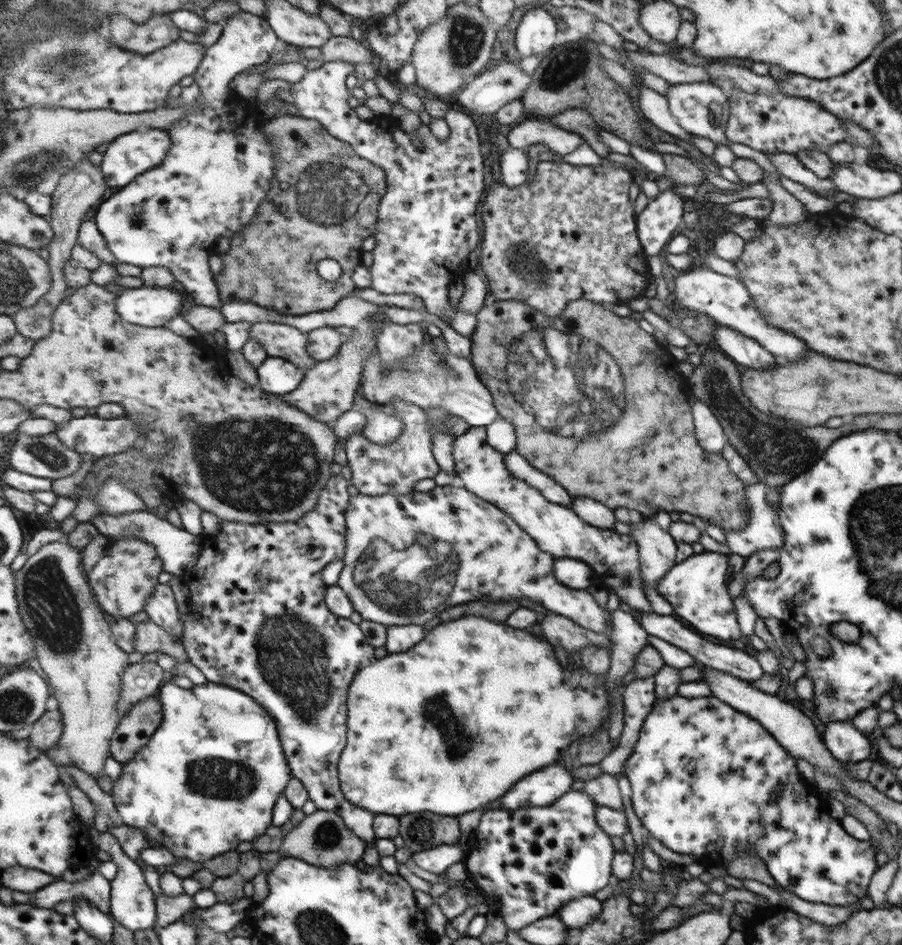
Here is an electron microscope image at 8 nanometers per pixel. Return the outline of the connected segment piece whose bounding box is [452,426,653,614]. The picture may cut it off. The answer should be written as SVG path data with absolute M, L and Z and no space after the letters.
M469 426L456 437L454 449L454 468L458 484L472 491L478 498L494 503L498 510L509 515L526 533L537 541L543 551L557 559L576 558L585 562L596 574L606 574L605 588L616 593L622 603L636 611L648 614L652 606L642 591L640 583L641 568L638 568L636 541L626 534L617 533L614 528L596 528L582 522L574 510L550 502L540 491L528 483L510 475L506 467L506 455L498 452L487 443L485 426Z

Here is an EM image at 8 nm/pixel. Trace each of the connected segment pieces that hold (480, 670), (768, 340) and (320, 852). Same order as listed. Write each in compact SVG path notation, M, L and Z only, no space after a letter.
M466 616L454 622L432 627L416 646L406 652L388 653L385 657L361 669L362 674L358 674L358 678L353 678L354 690L349 690L350 746L346 748L341 758L341 782L350 802L358 802L355 805L375 815L389 814L400 817L412 812L428 812L460 817L462 814L480 809L492 800L503 798L517 782L530 773L551 764L562 764L562 754L568 750L568 746L574 740L581 743L600 733L605 726L609 726L610 703L605 683L607 674L604 674L604 677L597 677L590 674L584 666L576 666L562 660L559 650L542 635L534 636L528 630L510 626L508 623L498 624L488 618L484 620L478 616Z
M697 264L687 271L679 272L674 282L674 292L672 292L673 297L676 297L675 302L672 302L674 307L699 309L703 313L715 317L722 326L729 326L740 334L755 338L756 342L760 342L774 356L781 356L791 362L803 358L805 352L809 352L810 348L804 339L797 337L794 333L769 325L765 321L761 312L754 307L749 290L739 279L718 274L706 265Z
M319 809L318 812L307 815L306 820L285 838L281 851L288 857L332 868L336 865L342 866L344 863L356 864L356 860L362 858L365 846L368 846L365 840L350 830L345 818L337 810Z

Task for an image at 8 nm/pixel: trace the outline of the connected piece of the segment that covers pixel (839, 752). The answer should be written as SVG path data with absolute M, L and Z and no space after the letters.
M849 721L829 722L824 728L826 748L842 763L857 763L868 759L872 739L857 730Z

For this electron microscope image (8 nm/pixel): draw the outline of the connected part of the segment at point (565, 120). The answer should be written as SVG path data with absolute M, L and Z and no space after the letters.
M570 107L558 115L556 126L582 135L582 138L592 147L593 151L601 157L606 157L611 151L601 142L598 133L594 130L593 121L592 116L586 110Z

